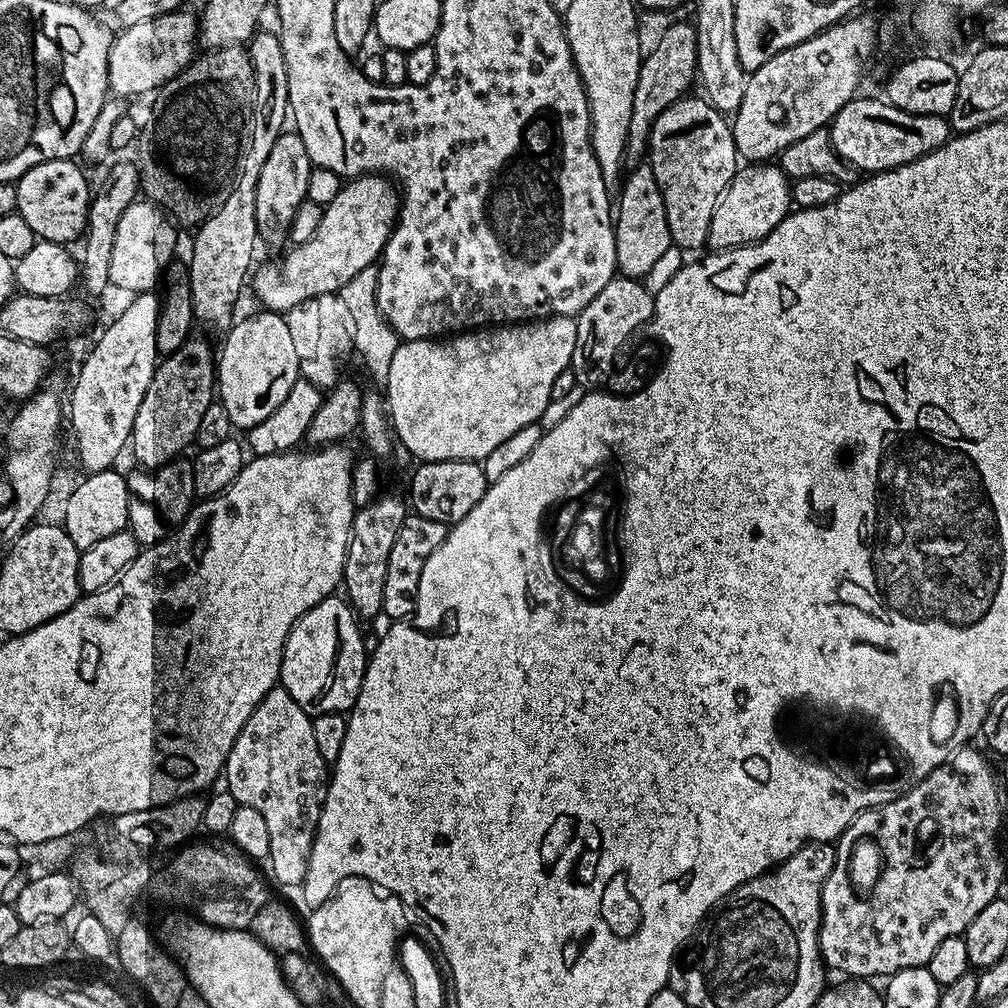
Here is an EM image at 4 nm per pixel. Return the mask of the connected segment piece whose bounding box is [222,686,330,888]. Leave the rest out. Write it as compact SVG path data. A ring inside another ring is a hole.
M279 686L272 688L258 702L254 714L246 718L246 726L242 726L242 734L234 742L228 760L224 764L223 779L228 779L226 791L234 794L237 805L250 806L262 814L270 833L270 854L267 863L272 864L272 876L280 884L292 888L303 885L306 878L306 866L310 866L310 850L314 846L314 838L318 830L318 818L322 814L322 806L326 798L326 790L330 779L329 765L325 764L322 754L318 754L318 746L314 739L312 717L290 698L290 694Z

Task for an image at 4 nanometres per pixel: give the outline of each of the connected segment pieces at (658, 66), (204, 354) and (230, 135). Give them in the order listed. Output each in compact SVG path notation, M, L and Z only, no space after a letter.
M691 23L688 24L672 24L669 26L668 29L665 30L664 33L661 34L660 36L660 41L657 42L656 45L653 46L652 49L649 50L647 49L646 55L641 59L640 62L640 73L638 74L638 86L634 90L634 110L630 114L630 134L628 135L628 150L626 153L627 159L632 162L640 162L645 159L646 153L648 151L648 138L652 134L652 124L656 119L658 118L658 114L662 114L662 110L666 110L667 108L672 105L672 103L675 102L675 100L681 99L685 95L684 92L687 90L688 87L691 86L692 84L692 79L693 82L697 79L697 62L696 62L696 30L695 27Z
M190 338L176 352L169 352L157 363L156 373L150 382L150 390L146 390L146 398L142 398L142 406L138 406L138 418L134 418L134 430L130 441L130 453L141 464L141 469L155 470L175 460L187 444L191 445L196 438L198 422L202 422L202 414L214 402L216 387L216 361L214 348L204 340Z
M231 44L225 48L214 48L203 53L205 56L197 55L187 68L178 76L173 77L164 87L155 93L156 101L152 104L152 125L149 126L148 132L152 135L152 141L144 148L144 153L138 159L140 170L140 187L143 195L151 200L153 204L163 208L169 217L174 218L177 225L192 224L199 226L204 223L204 219L226 202L226 194L230 194L233 183L236 179L238 165L242 159L242 141L246 136L246 117L252 107L254 98L254 66L248 53L247 47L243 44Z

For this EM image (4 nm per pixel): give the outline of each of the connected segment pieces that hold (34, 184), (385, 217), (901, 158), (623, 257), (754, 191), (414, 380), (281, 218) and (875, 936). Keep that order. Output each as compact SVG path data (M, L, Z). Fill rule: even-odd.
M75 159L47 160L26 170L26 174L15 181L18 194L16 211L26 218L26 223L37 238L68 246L71 240L79 241L83 237L88 226L90 188L88 192L88 180L83 172L85 169L76 163Z
M365 174L349 179L334 197L334 202L324 205L317 232L307 242L289 247L280 265L257 267L250 288L256 291L265 309L281 314L315 295L339 293L354 274L379 261L396 226L401 203L401 193L387 175Z
M863 98L852 100L846 106L842 106L842 110L838 110L830 125L834 150L846 163L851 164L861 173L885 172L906 162L914 162L938 150L938 146L942 146L949 140L950 125L945 117L934 114L910 114L906 110L898 110L883 99L880 100L863 100Z
M636 166L632 173L623 177L619 185L620 201L614 204L614 227L616 230L616 267L624 278L642 278L653 268L654 262L666 254L674 245L670 234L670 222L666 222L666 202L662 202L662 190L658 190L658 178L654 178L651 167Z
M748 162L737 171L730 186L720 195L714 218L710 218L707 247L714 252L727 248L740 248L744 244L756 244L764 240L788 217L792 203L792 185L788 175L776 162Z
M546 316L542 320L529 320L519 324L485 326L479 330L465 330L447 338L401 342L398 350L394 350L394 358L390 362L390 374L386 385L386 407L395 439L399 443L401 440L405 450L410 455L417 456L415 459L420 462L430 460L475 460L483 462L486 454L490 454L490 450L496 449L505 438L510 438L510 434L522 430L522 426L530 426L539 421L542 410L546 410L546 406L552 400L554 382L558 378L558 374L562 374L562 370L566 370L571 365L575 341L576 321L573 317Z
M285 130L274 142L274 150L258 174L258 194L256 195L256 230L261 241L268 244L285 243L288 231L294 222L298 206L308 198L310 174L313 170L310 154L306 154L306 145L295 130Z
M965 746L959 748L949 760L942 762L930 774L926 774L926 778L922 778L922 782L918 782L918 786L914 786L902 798L898 798L889 804L883 804L881 808L870 808L858 818L854 818L854 822L842 833L839 840L835 841L836 861L834 862L834 870L830 870L830 874L822 886L820 958L829 969L837 968L838 971L845 972L843 975L848 978L876 978L872 976L887 978L893 976L898 970L927 966L935 948L945 938L964 935L966 926L970 926L970 922L974 922L976 915L986 906L990 906L990 902L994 902L1001 895L1000 887L1004 884L1004 852L1000 849L1000 827L1004 824L1004 804L1000 801L1000 790L1002 790L1002 783L997 769L995 767L992 769L991 762L982 753L975 752L972 746ZM862 834L868 834L876 844L884 846L886 862L888 862L886 874L880 880L880 884L876 888L876 894L870 900L854 898L852 890L848 886L848 880L846 880L846 860L848 860L850 846L852 846L854 838L862 836Z

